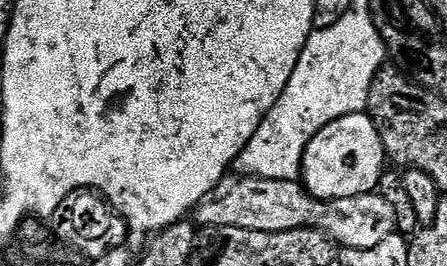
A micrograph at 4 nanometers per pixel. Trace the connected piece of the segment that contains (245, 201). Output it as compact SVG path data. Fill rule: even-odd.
M225 176L196 207L194 218L200 226L233 226L250 228L254 232L283 234L288 230L323 231L337 247L362 250L375 248L388 236L397 233L396 210L377 192L326 202L309 194L299 181L232 177Z

